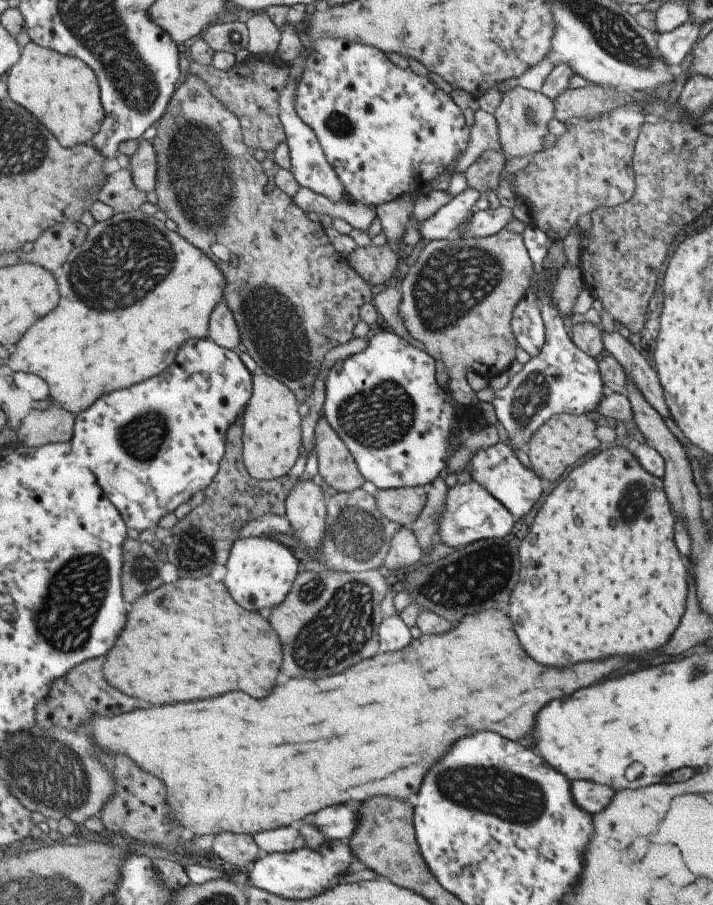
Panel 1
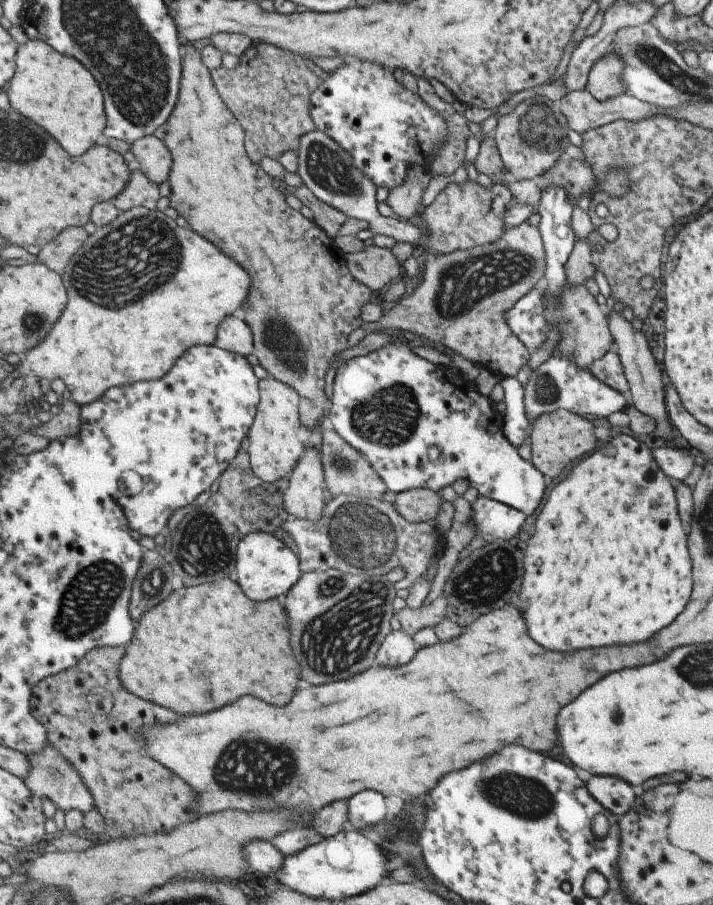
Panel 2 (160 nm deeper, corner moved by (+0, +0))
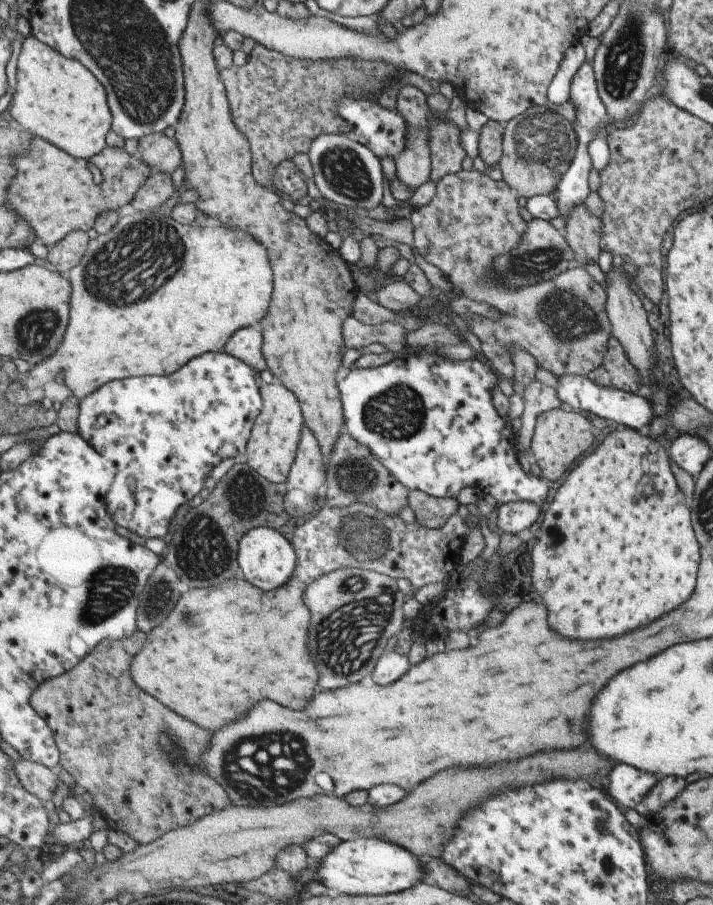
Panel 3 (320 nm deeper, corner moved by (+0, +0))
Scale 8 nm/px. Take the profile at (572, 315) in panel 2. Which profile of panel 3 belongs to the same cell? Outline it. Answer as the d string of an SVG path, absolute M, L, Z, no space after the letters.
M474 168L468 171L460 169L456 173L445 175L436 183L435 194L429 202L412 208L407 213L413 227L411 247L415 248L425 262L441 270L452 284L452 293L458 292L463 297L485 303L499 311L500 317L495 320L476 314L462 314L468 329L479 339L484 361L497 377L512 381L512 349L527 351L539 367L551 372L555 378L561 375L586 377L589 372L601 366L611 334L606 313L606 290L593 280L585 267L574 266L549 280L516 289L507 288L493 278L492 260L515 248L528 225L519 215L517 197L502 180L493 181L487 173Z

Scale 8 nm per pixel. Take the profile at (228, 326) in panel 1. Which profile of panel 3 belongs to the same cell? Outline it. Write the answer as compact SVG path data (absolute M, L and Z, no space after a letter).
M260 326L243 327L230 339L225 352L246 362L255 372L269 370L263 354L264 332Z

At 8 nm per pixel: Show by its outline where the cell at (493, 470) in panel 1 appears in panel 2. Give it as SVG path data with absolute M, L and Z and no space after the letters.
M405 342L355 357L337 369L331 408L326 417L351 446L369 459L391 491L402 493L409 489L429 489L439 493L443 486L449 486L463 476L468 486L475 488L482 497L529 516L539 506L547 480L530 462L521 459L516 448L507 442L502 433L503 416L493 402L481 395L473 382L461 378L455 370L444 369L447 382L441 382L437 369L412 354L410 345Z

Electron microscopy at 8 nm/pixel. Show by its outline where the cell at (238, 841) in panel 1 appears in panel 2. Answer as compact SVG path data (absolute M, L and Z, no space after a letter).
M251 841L245 847L245 854L255 874L257 872L277 874L287 860L287 855L269 841Z

